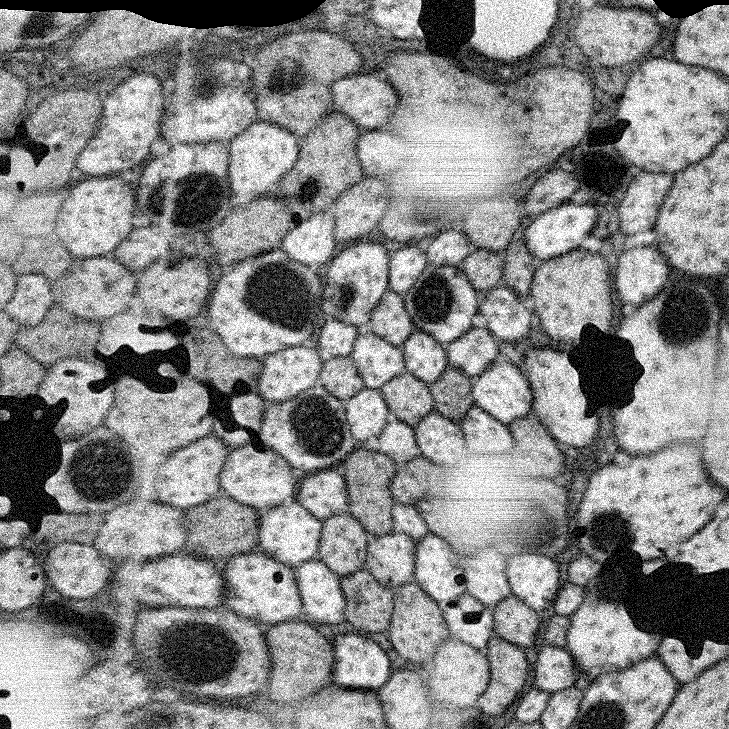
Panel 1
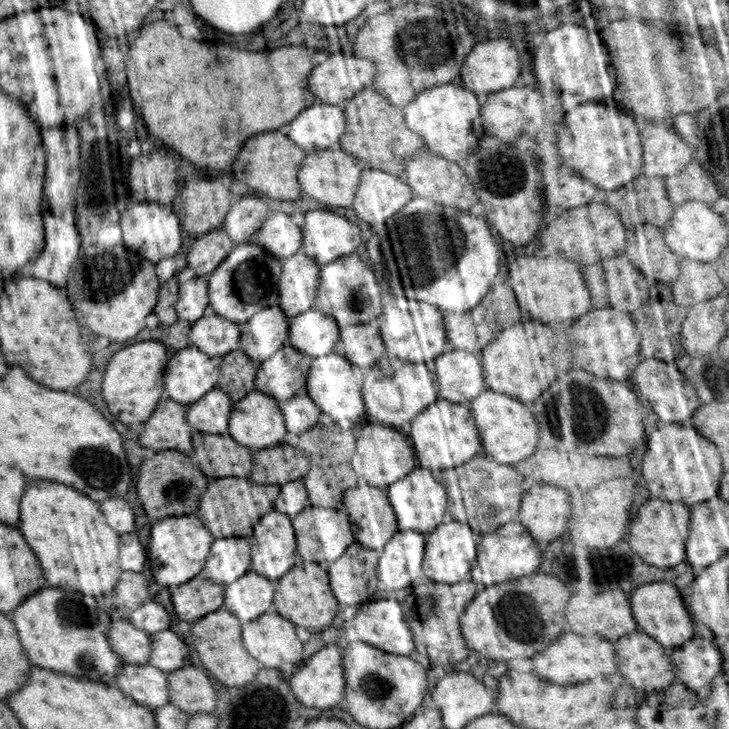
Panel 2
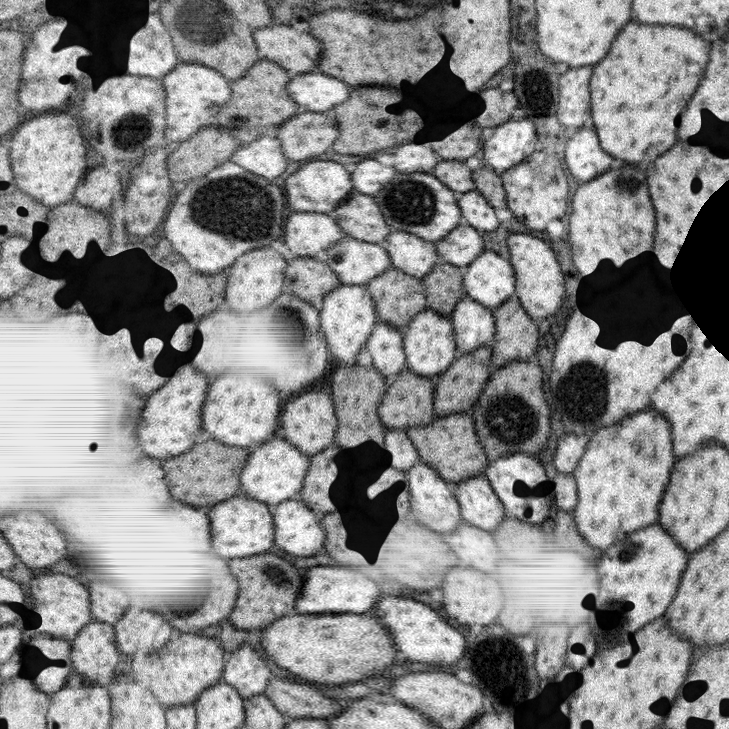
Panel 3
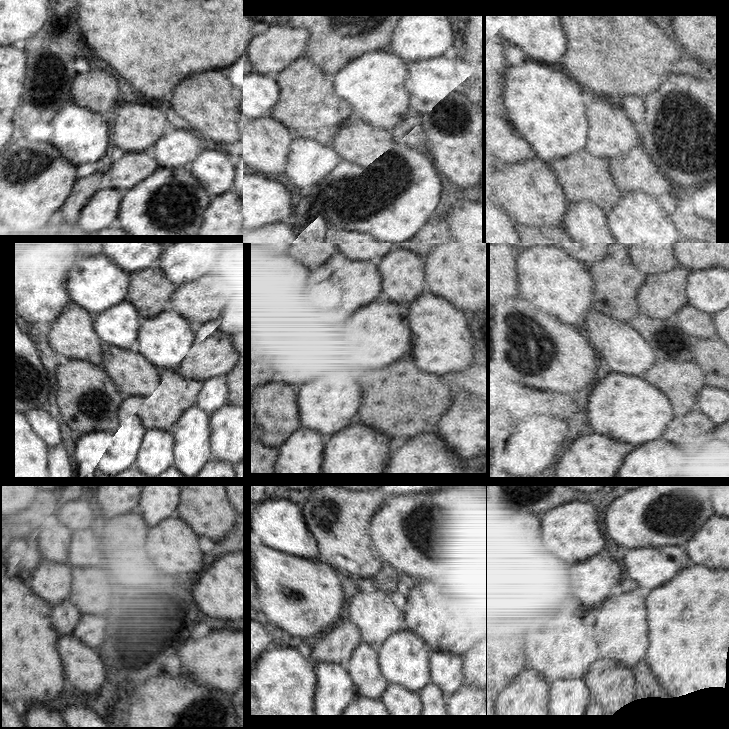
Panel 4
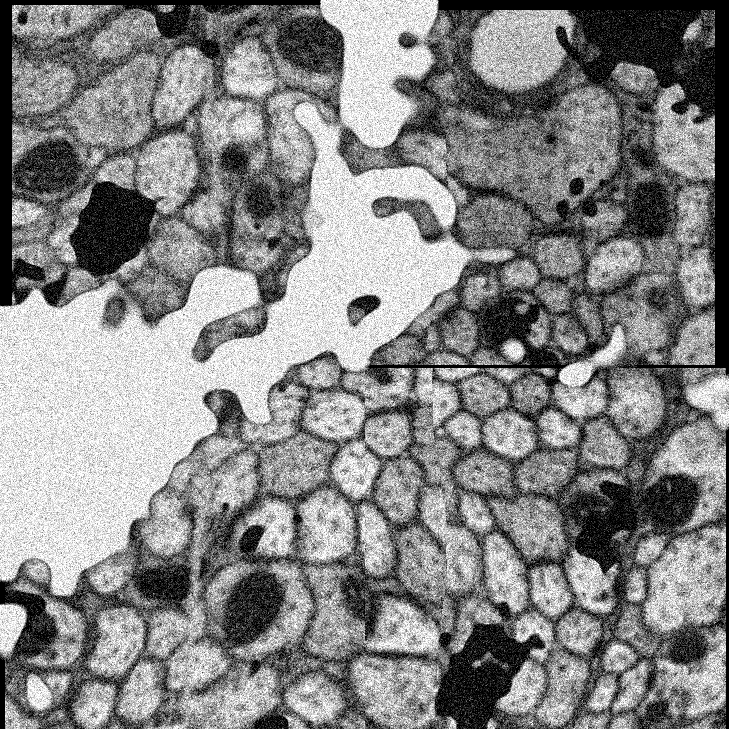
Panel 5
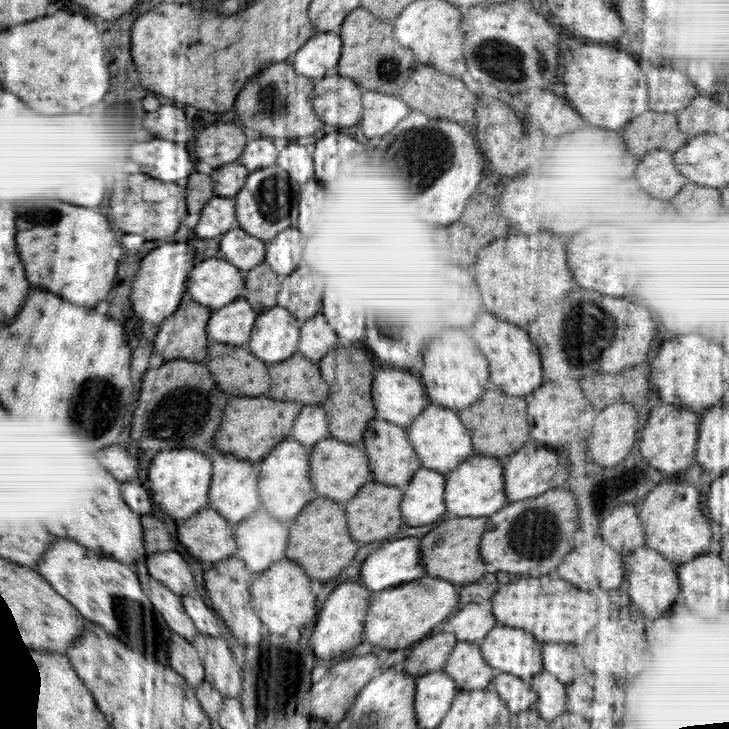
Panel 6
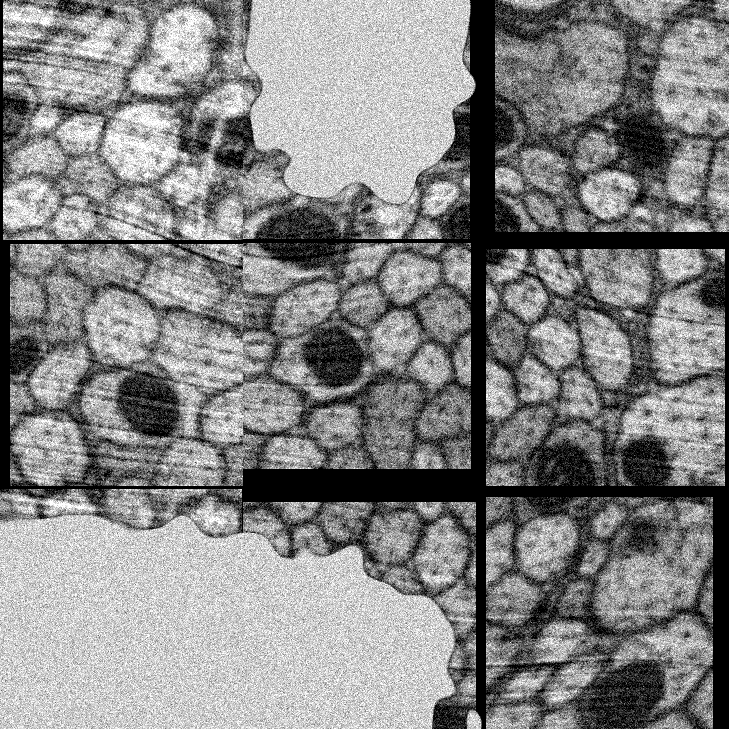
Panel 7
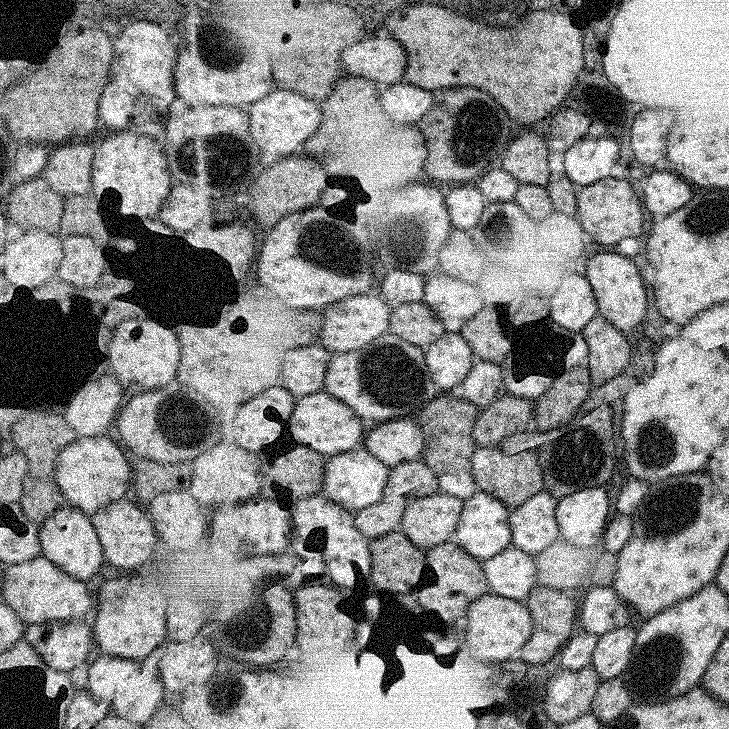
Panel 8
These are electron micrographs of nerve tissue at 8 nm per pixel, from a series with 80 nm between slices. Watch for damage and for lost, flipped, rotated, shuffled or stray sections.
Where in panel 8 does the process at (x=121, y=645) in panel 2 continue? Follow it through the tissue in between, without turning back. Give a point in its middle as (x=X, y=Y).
(x=614, y=649)

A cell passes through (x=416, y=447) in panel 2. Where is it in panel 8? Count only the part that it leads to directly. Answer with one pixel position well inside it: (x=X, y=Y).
(x=323, y=424)

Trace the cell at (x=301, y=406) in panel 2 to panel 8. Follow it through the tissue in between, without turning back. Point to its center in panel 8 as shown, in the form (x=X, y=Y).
(x=484, y=383)

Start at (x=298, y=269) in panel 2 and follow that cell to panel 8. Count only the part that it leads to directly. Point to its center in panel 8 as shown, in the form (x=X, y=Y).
(x=459, y=257)

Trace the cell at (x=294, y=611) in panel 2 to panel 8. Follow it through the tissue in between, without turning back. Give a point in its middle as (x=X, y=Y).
(x=453, y=581)

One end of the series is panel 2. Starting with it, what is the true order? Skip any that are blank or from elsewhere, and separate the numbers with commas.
2, 4, 5, 3, 6, 7, 1, 8

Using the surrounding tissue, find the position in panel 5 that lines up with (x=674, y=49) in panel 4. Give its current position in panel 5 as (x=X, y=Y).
(x=70, y=107)

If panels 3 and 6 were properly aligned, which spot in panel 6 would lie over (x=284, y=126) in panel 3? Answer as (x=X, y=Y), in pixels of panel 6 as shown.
(x=348, y=85)

